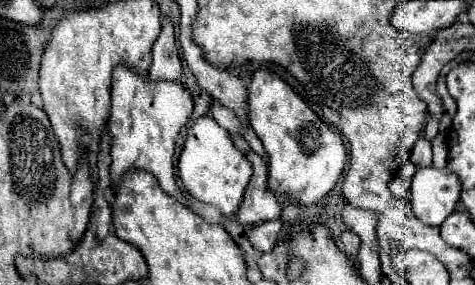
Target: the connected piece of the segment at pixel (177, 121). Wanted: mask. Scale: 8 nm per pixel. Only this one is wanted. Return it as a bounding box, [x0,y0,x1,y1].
[111,65,193,203]

